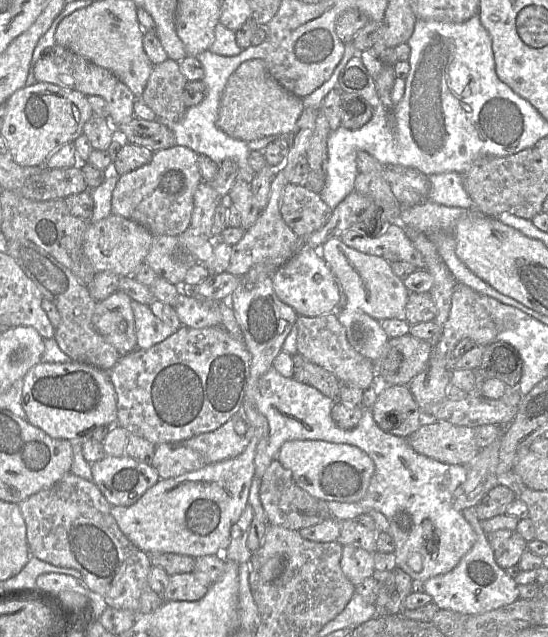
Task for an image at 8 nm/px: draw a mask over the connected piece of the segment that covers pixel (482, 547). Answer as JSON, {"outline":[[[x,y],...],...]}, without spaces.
{"outline":[[[475,507],[465,508],[462,514],[474,529],[476,542],[455,568],[424,582],[424,592],[432,597],[432,602],[439,609],[463,614],[481,614],[513,603],[519,598],[518,584],[496,563],[494,551],[476,515]]]}

